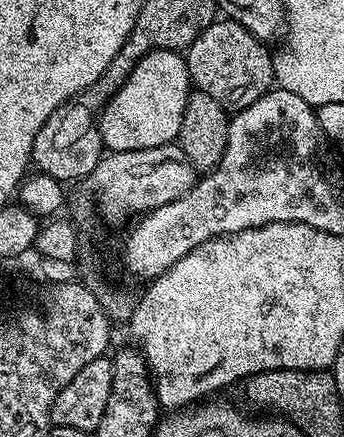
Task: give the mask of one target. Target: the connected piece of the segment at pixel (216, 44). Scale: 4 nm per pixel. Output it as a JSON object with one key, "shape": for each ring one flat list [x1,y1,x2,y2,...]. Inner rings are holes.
{"shape":[[223,17,209,24,185,52,194,90,209,93,209,97,213,97,213,101,217,101,217,105,229,113,253,105,253,101,272,90,275,83,276,64,271,63,267,47,264,40,253,37,249,29,229,18]]}

